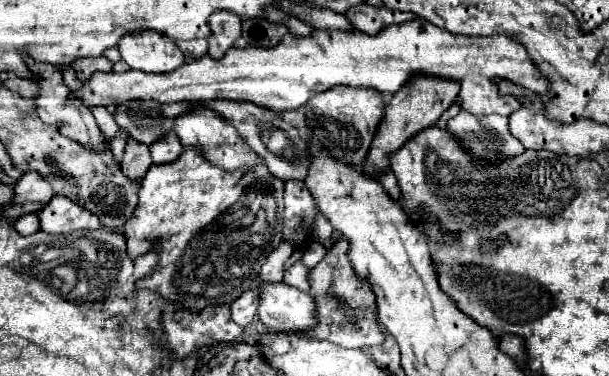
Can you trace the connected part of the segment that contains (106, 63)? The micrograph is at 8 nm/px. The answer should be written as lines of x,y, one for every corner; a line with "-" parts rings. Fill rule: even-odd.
103,55
101,57
79,57
73,61
71,65
75,69
75,75
79,81
87,81
93,73
109,73
113,69
113,63
109,59
105,59

